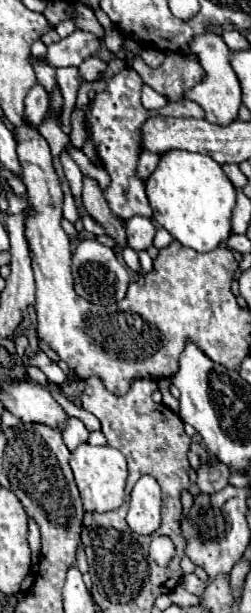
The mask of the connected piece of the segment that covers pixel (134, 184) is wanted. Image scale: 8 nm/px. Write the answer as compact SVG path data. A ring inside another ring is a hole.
M126 67L124 71L120 71L118 75L114 75L106 87L106 91L96 95L96 101L92 105L92 117L90 117L90 127L92 127L92 139L96 145L96 155L100 157L104 169L110 175L110 185L104 191L104 199L110 207L110 211L122 219L128 221L136 215L140 217L152 217L152 209L148 205L148 197L144 191L144 183L134 175L136 173L136 163L140 157L140 127L142 123L152 117L152 115L168 115L168 117L204 117L204 111L198 103L190 101L190 99L182 99L176 103L168 103L162 109L156 111L148 111L142 107L140 103L140 89L142 89L142 79L140 75L132 69Z

